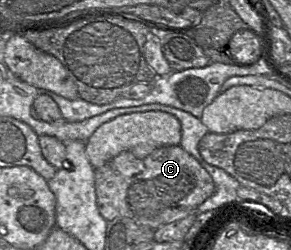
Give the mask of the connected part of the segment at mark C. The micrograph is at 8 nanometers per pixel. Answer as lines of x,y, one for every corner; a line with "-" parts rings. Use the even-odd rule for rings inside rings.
179,145
157,148
143,159
137,158
130,151
123,151
94,170
94,187
98,211
107,222
125,217
154,230
196,212
197,207
215,191
210,174

